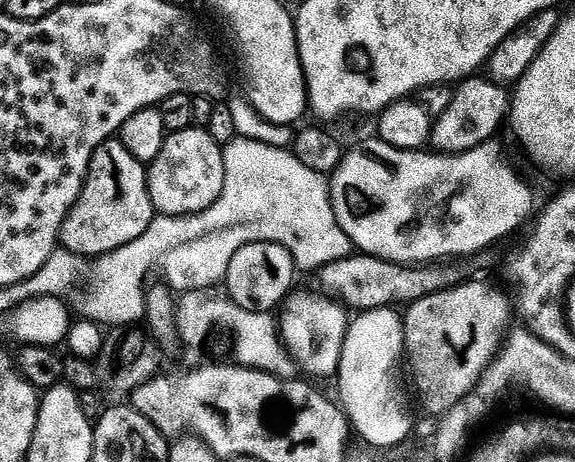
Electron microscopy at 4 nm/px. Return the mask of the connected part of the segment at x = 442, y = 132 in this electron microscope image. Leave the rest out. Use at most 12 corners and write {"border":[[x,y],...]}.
{"border":[[488,78],[456,88],[432,124],[438,152],[488,144],[510,94]]}

